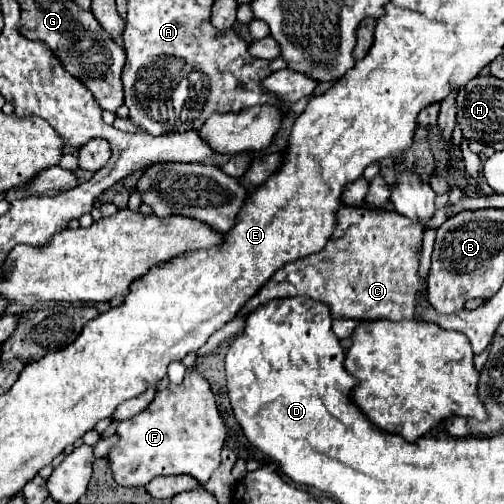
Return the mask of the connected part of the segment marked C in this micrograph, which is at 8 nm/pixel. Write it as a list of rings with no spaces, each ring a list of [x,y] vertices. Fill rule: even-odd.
[[[341,206],[337,228],[320,252],[287,263],[241,308],[251,314],[259,306],[289,296],[309,296],[329,306],[333,318],[411,320],[423,284],[417,276],[423,226],[385,210]]]

